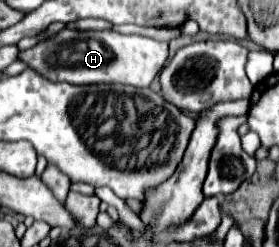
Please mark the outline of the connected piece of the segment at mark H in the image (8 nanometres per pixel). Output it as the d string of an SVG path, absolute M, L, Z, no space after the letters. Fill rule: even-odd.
M66 27L54 39L22 51L20 59L52 81L68 81L72 85L120 83L132 87L150 87L150 83L166 65L168 43L142 35L120 35L114 31L76 31Z

